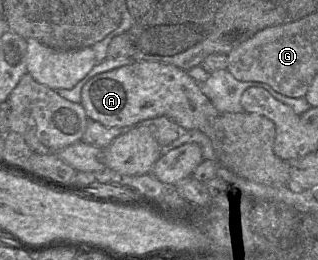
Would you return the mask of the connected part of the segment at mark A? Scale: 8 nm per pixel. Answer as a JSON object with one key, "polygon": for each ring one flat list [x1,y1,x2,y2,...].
{"polygon":[[136,61,92,77,81,91,82,101,89,119,106,127,129,129,143,120,166,116,175,121,183,130,199,130,211,141,215,151,215,160,219,166,230,170,243,181,254,185,269,187,285,187,290,181,288,161,282,160,274,152,276,137,275,124,268,118,255,113,228,113,218,111,200,89,200,85,192,79,186,70,171,64,155,61]]}

